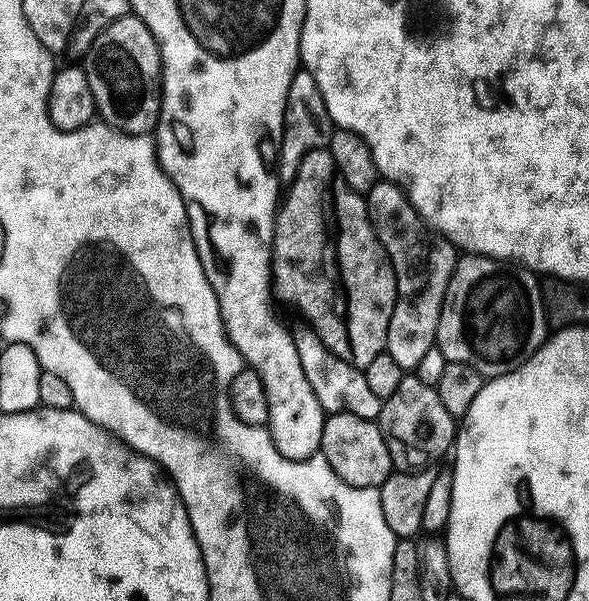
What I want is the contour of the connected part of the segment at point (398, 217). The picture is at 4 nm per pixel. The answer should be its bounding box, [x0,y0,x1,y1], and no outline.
[364,181,460,373]

